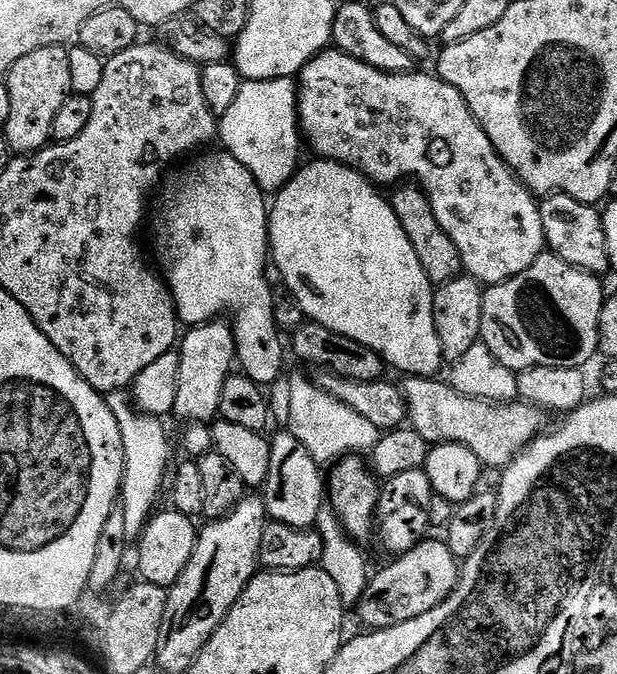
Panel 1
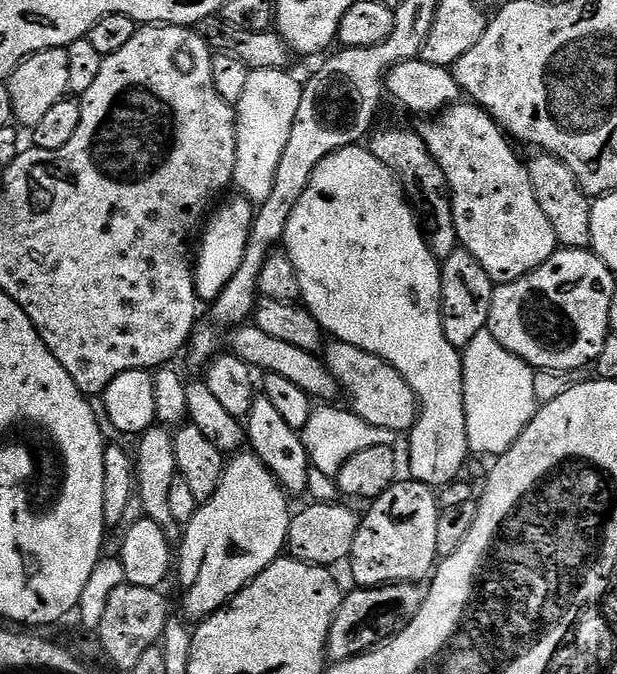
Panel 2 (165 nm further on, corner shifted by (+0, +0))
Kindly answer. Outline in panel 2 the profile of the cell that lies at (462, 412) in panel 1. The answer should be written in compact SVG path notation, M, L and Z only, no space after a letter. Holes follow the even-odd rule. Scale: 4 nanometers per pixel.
M332 342L327 348L322 359L328 365L330 374L334 374L334 378L340 384L341 393L345 397L348 395L347 403L351 411L356 412L358 418L370 422L370 426L378 426L382 430L390 430L397 434L411 432L420 414L420 405L417 404L414 390L410 390L406 378L402 378L402 374L398 374L394 366L382 362L382 358L366 350L358 350L358 346Z

